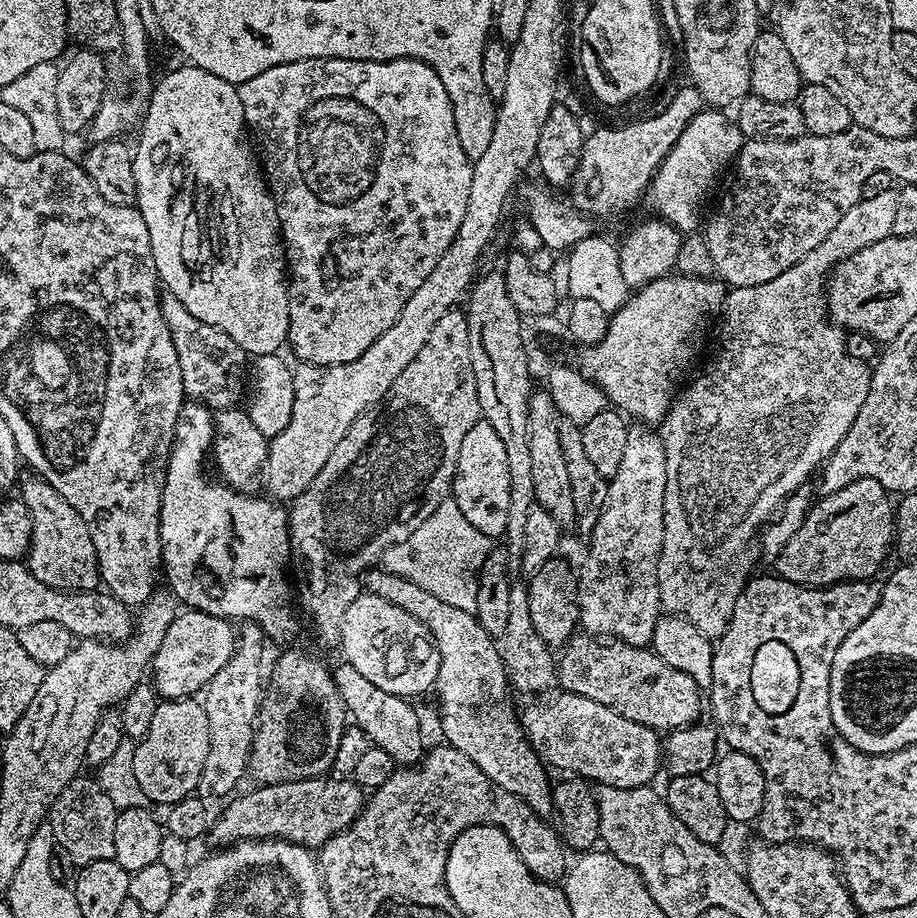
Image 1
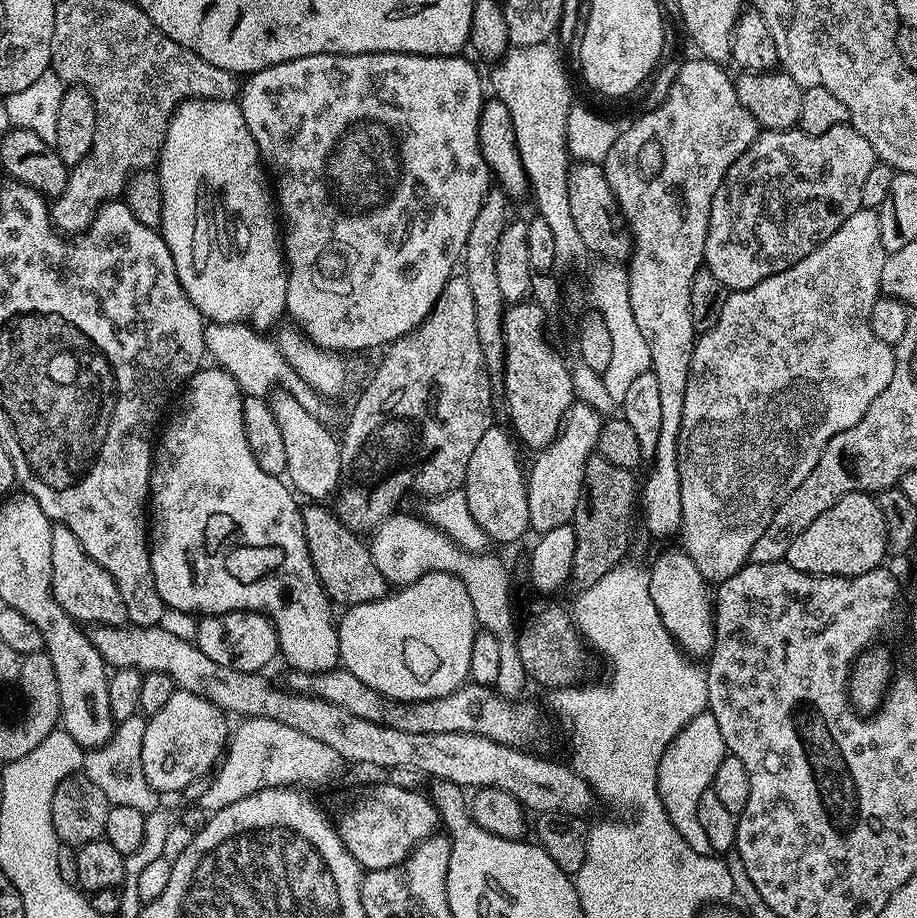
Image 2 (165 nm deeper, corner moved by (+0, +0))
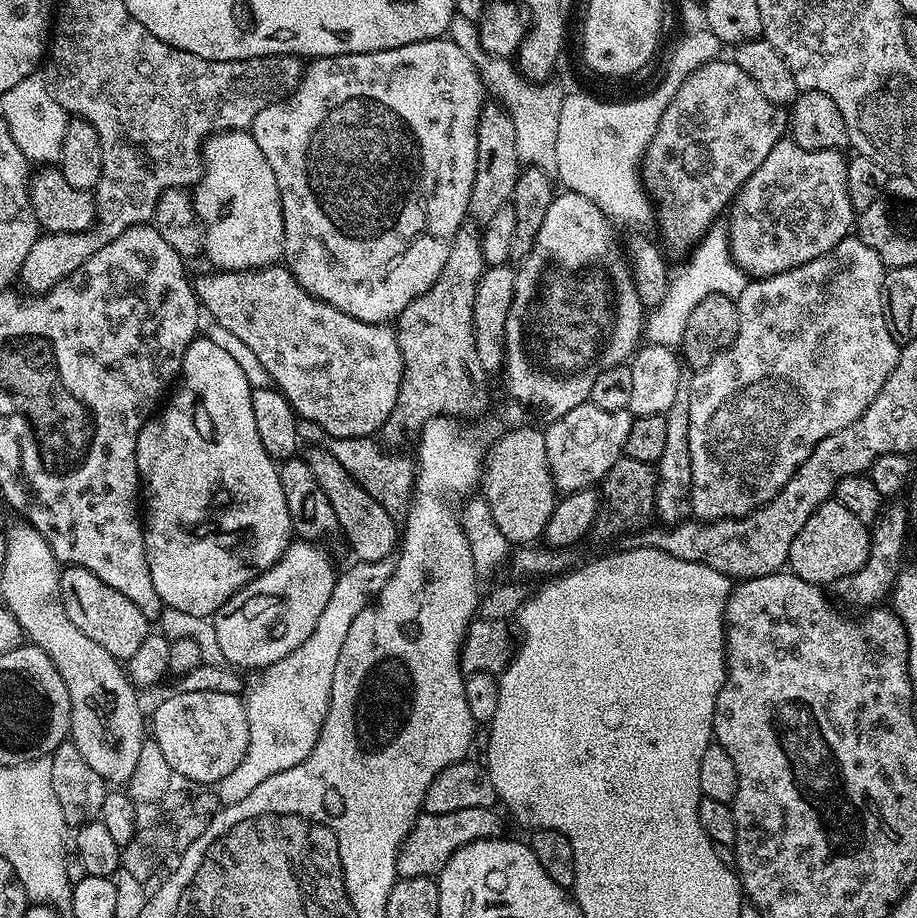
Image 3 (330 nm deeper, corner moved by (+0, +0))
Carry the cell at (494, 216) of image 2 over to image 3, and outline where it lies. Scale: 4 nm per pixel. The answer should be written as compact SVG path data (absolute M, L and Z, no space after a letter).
M499 102L485 103L478 118L478 162L474 162L474 186L470 190L468 216L483 226L494 218L494 213L510 203L514 194L514 182L518 182L521 162L518 158L514 122Z

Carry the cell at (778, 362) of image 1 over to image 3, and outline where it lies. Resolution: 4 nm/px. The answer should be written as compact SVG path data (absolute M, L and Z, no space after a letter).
M849 234L845 240L838 242L838 246L834 246L834 250L830 250L826 254L822 254L818 258L814 258L810 262L806 262L797 268L786 270L777 276L765 276L763 278L753 279L744 289L742 294L735 297L736 309L738 310L738 334L734 338L734 342L726 350L722 350L714 358L714 362L710 362L710 366L699 369L695 373L696 376L692 380L692 385L686 388L688 393L688 401L690 402L690 462L692 463L692 516L701 522L709 520L725 520L726 518L736 518L737 516L749 516L754 510L758 510L766 502L770 502L782 490L782 486L786 486L786 482L790 482L790 478L798 470L798 466L802 466L802 462L806 462L806 458L810 458L810 454L814 450L814 446L818 446L818 442L822 442L822 438L826 438L830 434L834 434L834 430L842 430L846 426L850 426L858 419L866 410L866 406L870 406L870 402L874 402L874 398L878 394L878 390L882 390L882 386L886 382L886 378L890 378L890 374L894 370L894 366L900 357L901 345L897 344L892 336L892 331L888 328L888 317L884 315L884 273L886 269L882 258L878 258L878 254L874 254L874 250L870 250L870 246L866 246L866 242L862 242L855 235Z

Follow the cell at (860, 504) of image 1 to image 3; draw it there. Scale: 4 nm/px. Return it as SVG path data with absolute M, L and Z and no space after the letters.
M829 498L822 506L806 518L806 526L798 530L798 538L790 542L787 567L798 578L821 586L835 585L836 581L854 574L868 557L869 525L858 522L846 506L834 498Z

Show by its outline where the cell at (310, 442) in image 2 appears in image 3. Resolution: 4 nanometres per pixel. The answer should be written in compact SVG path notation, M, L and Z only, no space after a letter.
M320 448L311 452L314 453L307 457L308 464L331 502L342 534L344 532L354 554L353 557L362 561L389 559L398 544L398 524L395 524L395 517L368 491L361 488L356 479L351 477L330 453Z

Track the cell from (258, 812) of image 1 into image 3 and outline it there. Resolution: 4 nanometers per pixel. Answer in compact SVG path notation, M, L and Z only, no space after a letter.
M491 807L454 810L454 814L438 814L437 816L421 814L400 848L400 857L396 860L397 873L403 878L439 877L440 872L446 866L446 862L450 862L450 858L458 850L462 850L462 846L479 840L494 840L501 835L500 816L496 811L495 807Z

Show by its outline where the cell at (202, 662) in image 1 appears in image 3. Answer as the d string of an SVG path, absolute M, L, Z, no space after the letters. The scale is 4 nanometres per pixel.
M316 542L289 543L273 568L239 588L211 617L216 644L229 665L240 670L266 669L298 650L314 634L314 626L318 626L318 618L322 618L322 610L330 602L330 594L334 594L338 575L338 568L320 548L323 547Z

